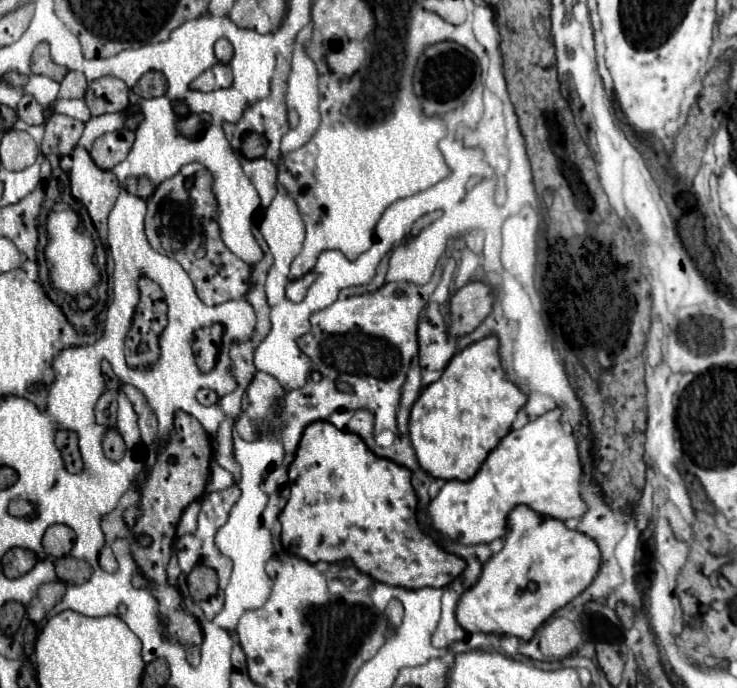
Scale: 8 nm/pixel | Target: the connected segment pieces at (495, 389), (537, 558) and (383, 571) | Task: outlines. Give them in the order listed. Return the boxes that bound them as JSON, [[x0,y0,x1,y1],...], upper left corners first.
[[409,336,527,480],[457,506,601,640],[279,420,467,590]]

